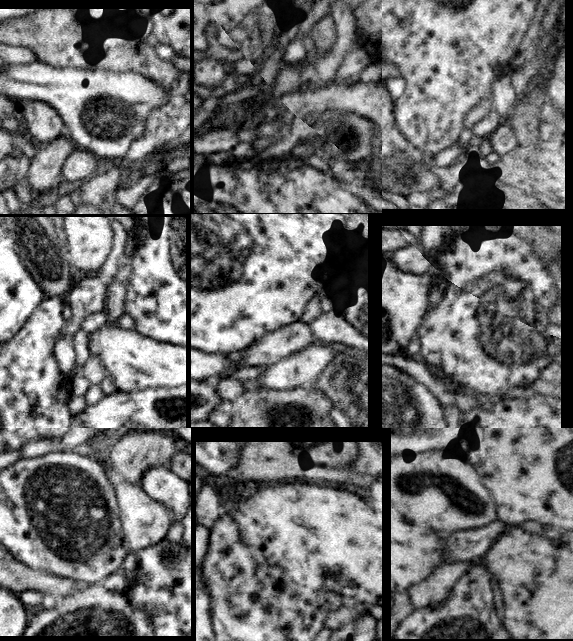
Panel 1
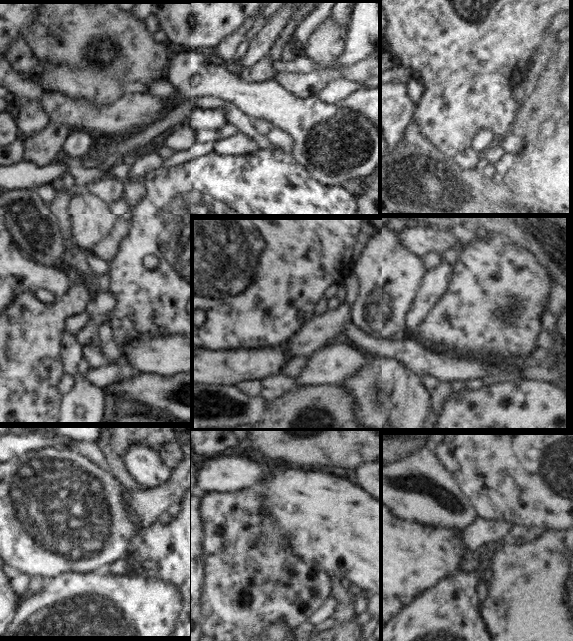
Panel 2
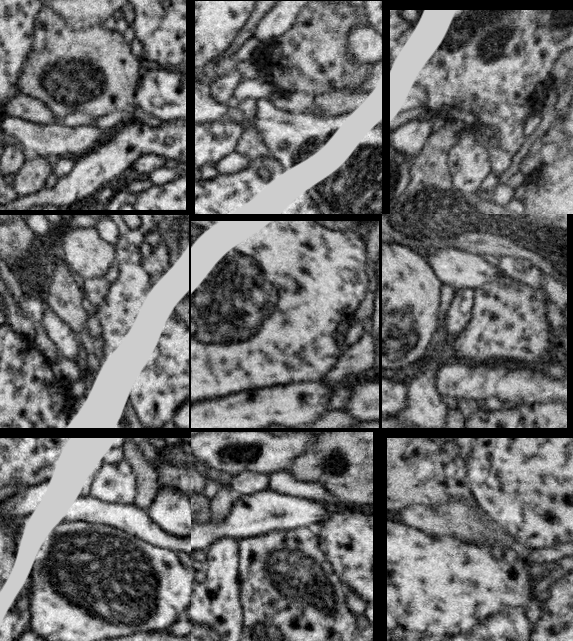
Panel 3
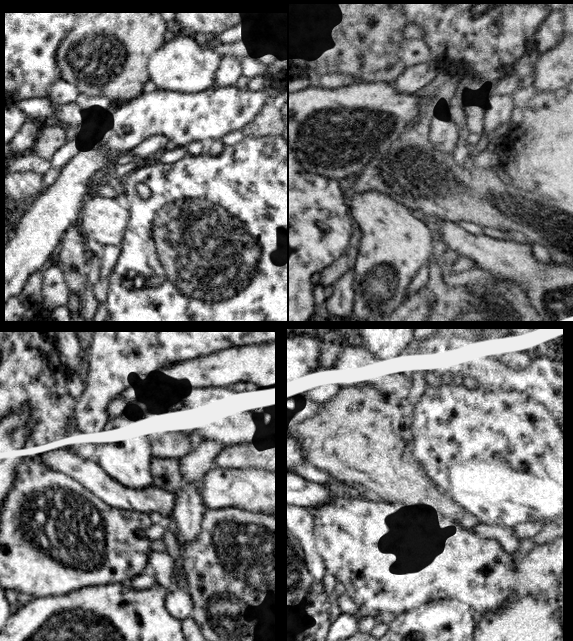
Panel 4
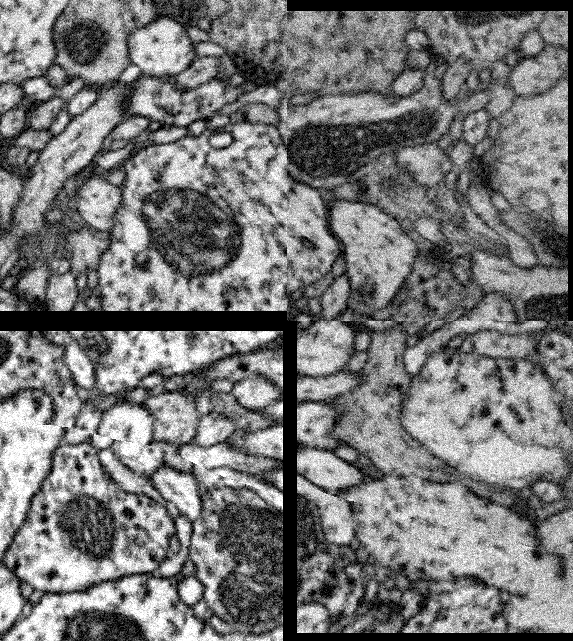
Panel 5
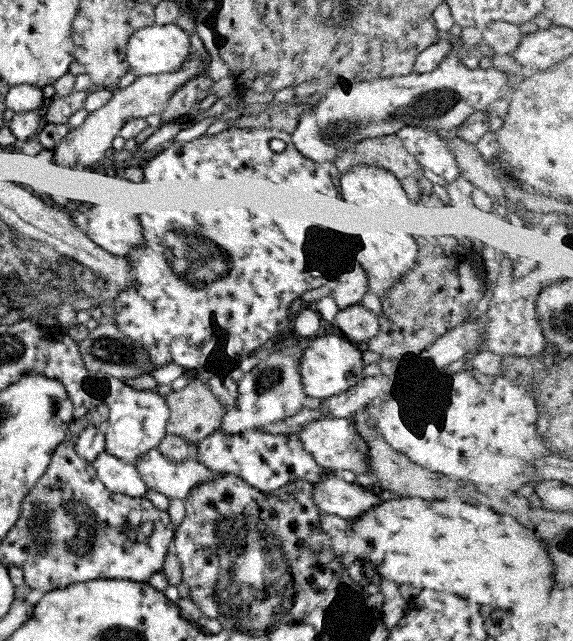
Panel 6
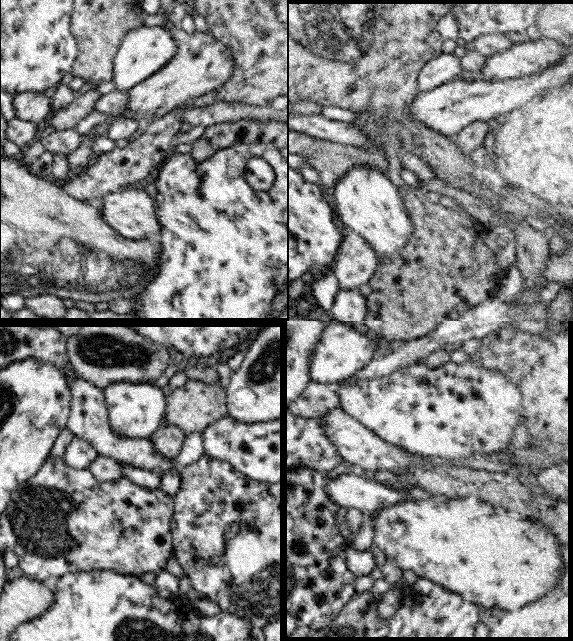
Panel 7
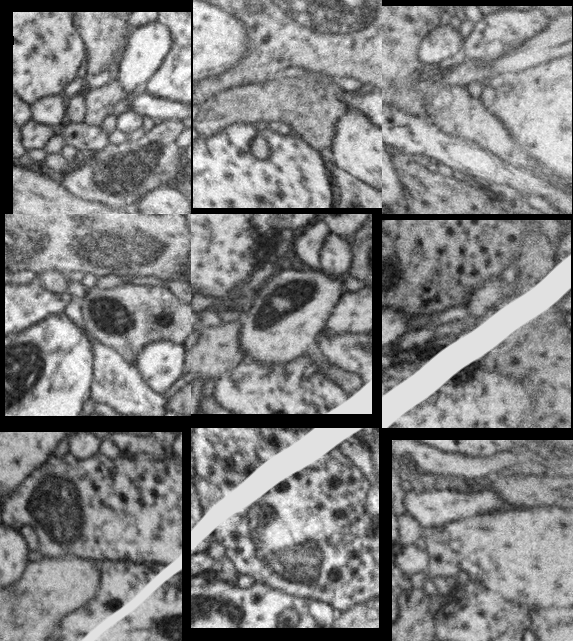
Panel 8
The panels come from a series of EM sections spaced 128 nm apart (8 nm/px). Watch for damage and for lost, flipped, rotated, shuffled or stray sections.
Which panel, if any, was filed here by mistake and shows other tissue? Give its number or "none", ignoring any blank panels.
none

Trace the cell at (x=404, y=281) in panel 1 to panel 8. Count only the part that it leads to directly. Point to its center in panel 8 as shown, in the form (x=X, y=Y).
(x=359, y=148)

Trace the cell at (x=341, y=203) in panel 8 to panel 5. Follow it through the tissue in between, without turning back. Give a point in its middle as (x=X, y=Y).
(x=332, y=299)

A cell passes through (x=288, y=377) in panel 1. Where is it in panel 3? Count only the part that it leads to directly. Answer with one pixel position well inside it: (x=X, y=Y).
(x=370, y=402)

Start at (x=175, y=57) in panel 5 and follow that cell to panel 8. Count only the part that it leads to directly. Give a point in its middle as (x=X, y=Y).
(x=147, y=48)

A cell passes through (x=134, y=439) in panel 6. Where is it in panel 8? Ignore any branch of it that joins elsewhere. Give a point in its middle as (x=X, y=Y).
(x=161, y=363)

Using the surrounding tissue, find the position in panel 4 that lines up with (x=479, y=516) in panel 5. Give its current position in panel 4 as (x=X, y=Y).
(x=470, y=545)

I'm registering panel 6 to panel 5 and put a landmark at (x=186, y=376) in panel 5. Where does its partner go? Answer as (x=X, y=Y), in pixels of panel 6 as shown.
(x=197, y=375)

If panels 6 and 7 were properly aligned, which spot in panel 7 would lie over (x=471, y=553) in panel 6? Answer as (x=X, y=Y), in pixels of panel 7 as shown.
(x=466, y=547)

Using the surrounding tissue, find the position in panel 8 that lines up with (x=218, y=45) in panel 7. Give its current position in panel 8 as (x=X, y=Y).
(x=216, y=19)

